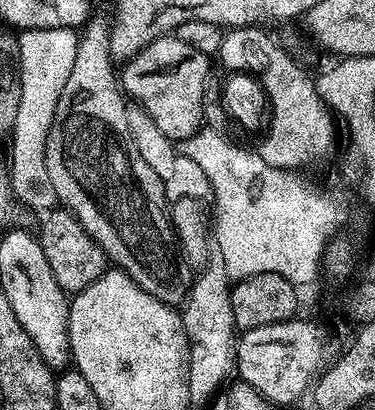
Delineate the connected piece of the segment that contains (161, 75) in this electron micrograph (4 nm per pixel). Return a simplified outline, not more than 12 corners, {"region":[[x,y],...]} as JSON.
{"region":[[168,34],[121,87],[172,142],[201,128],[208,56]]}

